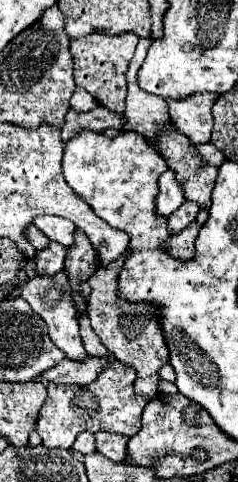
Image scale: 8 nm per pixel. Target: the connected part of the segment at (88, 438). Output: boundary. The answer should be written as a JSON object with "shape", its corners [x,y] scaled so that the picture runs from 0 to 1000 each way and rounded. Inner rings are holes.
{"shape":[[[345,896],[345,900],[328,900],[328,909],[319,909],[319,917],[311,917],[311,925],[303,925],[319,938],[336,938],[336,942],[387,942],[387,938],[403,938],[403,929],[395,929],[395,900],[378,900],[378,896]]]}

